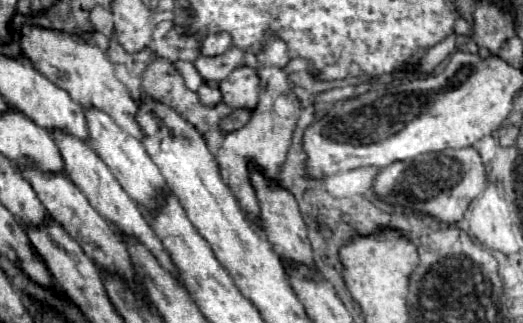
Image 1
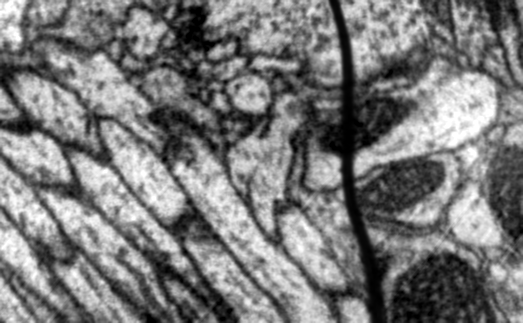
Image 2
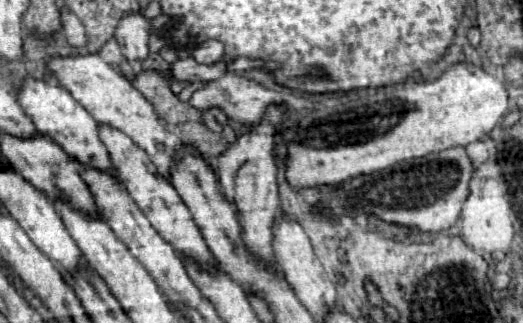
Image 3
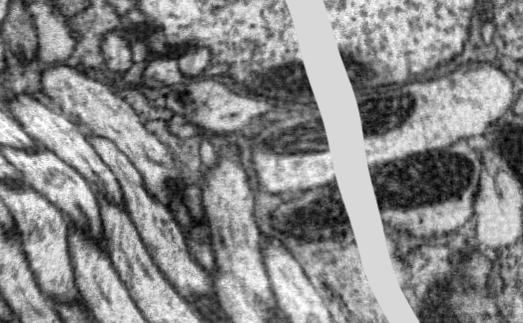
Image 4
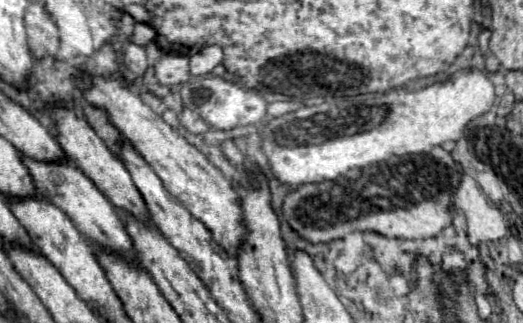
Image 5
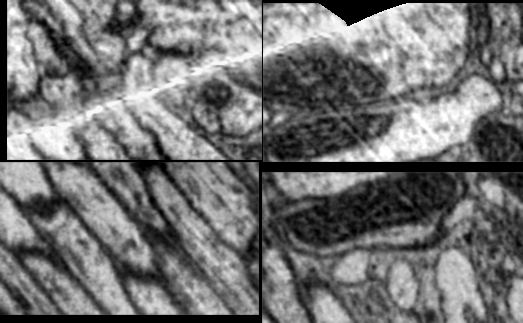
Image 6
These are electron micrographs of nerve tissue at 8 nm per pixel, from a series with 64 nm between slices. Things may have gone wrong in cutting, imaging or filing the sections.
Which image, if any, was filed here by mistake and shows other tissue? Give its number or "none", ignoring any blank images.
none

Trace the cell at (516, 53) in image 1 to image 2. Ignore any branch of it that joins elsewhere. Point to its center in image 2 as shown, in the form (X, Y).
(494, 62)

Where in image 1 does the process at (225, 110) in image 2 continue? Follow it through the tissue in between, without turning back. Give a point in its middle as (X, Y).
(210, 97)

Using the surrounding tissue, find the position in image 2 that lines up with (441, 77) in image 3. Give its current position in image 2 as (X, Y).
(423, 81)

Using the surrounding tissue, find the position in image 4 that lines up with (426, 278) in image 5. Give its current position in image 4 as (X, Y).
(434, 277)

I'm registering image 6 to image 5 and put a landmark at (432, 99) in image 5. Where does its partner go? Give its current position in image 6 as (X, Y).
(443, 103)

